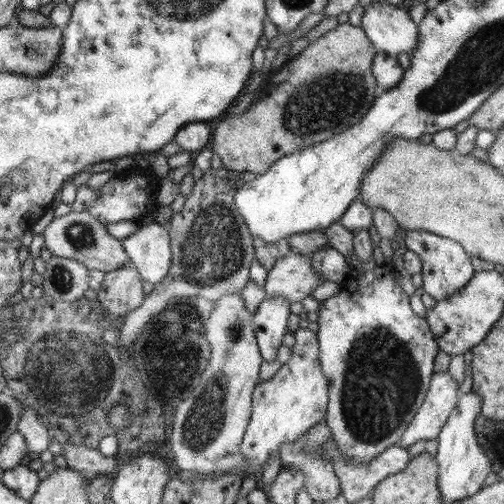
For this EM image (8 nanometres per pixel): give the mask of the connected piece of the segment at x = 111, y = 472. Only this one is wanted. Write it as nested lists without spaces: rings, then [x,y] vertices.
[[[79,444],[62,445],[68,467],[92,476],[115,476],[120,466],[114,456],[105,456],[98,449]]]

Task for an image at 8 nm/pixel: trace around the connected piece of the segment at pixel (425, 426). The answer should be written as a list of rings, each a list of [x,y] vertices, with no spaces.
[[[436,372],[423,404],[403,432],[399,446],[409,448],[418,441],[437,439],[459,396],[459,386],[449,372]]]

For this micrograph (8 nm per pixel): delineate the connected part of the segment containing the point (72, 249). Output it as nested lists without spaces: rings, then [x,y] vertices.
[[[88,210],[72,212],[61,217],[54,217],[43,232],[45,247],[60,258],[70,258],[81,262],[90,270],[104,273],[123,267],[129,260],[122,246],[122,241],[114,238]]]

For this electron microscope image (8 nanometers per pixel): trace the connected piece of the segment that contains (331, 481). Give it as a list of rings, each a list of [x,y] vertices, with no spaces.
[[[323,418],[316,426],[306,432],[304,437],[300,437],[301,443],[294,443],[292,448],[279,448],[282,467],[296,466],[302,472],[306,492],[310,494],[313,502],[334,500],[341,494],[340,482],[338,477],[336,477],[336,473],[334,473],[332,460],[325,454],[325,444],[330,437],[332,437],[331,430]]]

